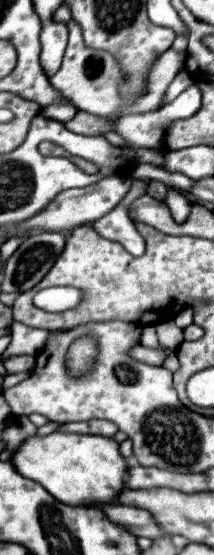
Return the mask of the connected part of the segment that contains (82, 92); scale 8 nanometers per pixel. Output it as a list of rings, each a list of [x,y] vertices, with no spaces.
[[[70,20],[68,22],[68,28],[70,28],[70,40],[68,40],[68,46],[66,46],[66,52],[64,52],[64,58],[62,58],[62,66],[60,70],[50,78],[52,86],[58,88],[68,104],[66,106],[50,106],[50,108],[42,108],[42,116],[46,118],[52,118],[52,120],[58,120],[58,122],[68,122],[74,118],[76,114],[76,108],[78,110],[84,110],[84,112],[90,112],[90,114],[96,114],[96,116],[112,116],[112,114],[144,114],[144,112],[154,112],[154,110],[160,110],[162,108],[162,100],[166,96],[166,88],[170,86],[170,82],[174,80],[174,76],[177,74],[176,64],[184,63],[186,58],[186,52],[174,52],[172,48],[166,50],[162,54],[162,58],[158,56],[152,66],[150,66],[150,72],[148,72],[148,88],[142,96],[138,96],[136,100],[128,100],[124,98],[122,94],[122,80],[124,80],[124,74],[122,74],[122,68],[120,64],[116,62],[116,58],[104,50],[94,50],[94,48],[88,48],[82,40],[82,28]]]

